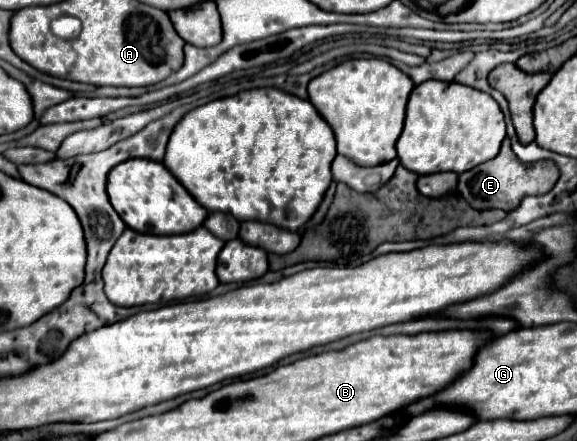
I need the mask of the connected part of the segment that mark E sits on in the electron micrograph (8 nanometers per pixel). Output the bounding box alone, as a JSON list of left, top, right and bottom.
[457,137,559,211]

